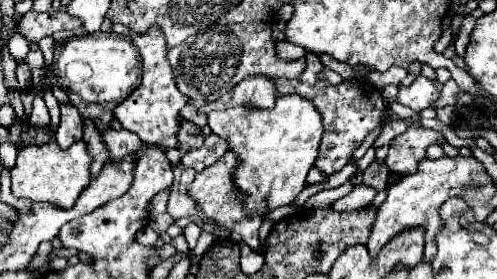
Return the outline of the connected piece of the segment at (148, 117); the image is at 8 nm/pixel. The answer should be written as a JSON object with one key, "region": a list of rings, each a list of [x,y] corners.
{"region":[[[112,26],[112,32],[130,36],[134,46],[140,52],[140,58],[142,58],[142,82],[124,102],[120,102],[112,110],[114,118],[122,124],[122,128],[138,134],[138,138],[142,138],[142,142],[146,142],[146,144],[158,146],[162,150],[176,148],[178,146],[178,138],[176,138],[178,114],[186,106],[188,98],[174,86],[174,76],[172,76],[172,70],[170,70],[170,64],[168,64],[168,58],[166,58],[166,54],[168,54],[166,42],[164,42],[158,26],[156,28],[152,26],[142,36],[130,34],[130,30],[126,30],[122,26]]]}

